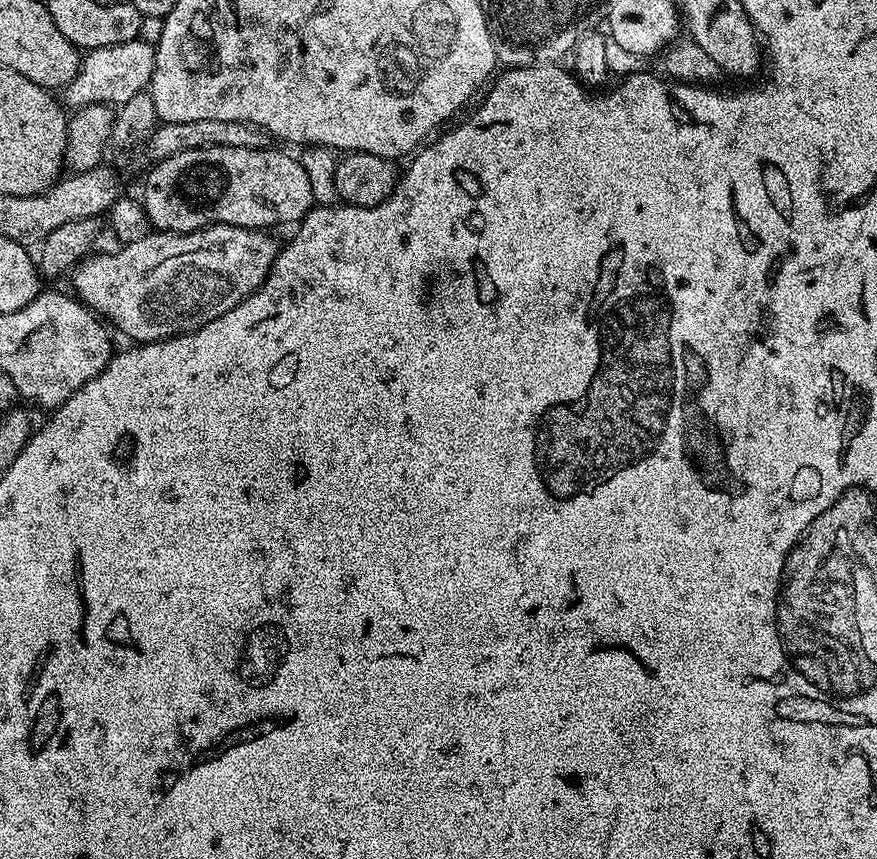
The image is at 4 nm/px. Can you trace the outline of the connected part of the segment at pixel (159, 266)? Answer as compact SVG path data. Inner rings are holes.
M209 224L196 232L152 230L147 236L120 246L117 252L97 251L89 255L76 265L70 279L80 303L92 309L113 329L116 327L122 335L129 336L132 339L129 341L169 340L183 332L198 330L214 322L214 318L222 318L222 314L234 310L234 306L263 288L264 279L276 266L277 251L278 243L272 234L259 228Z

